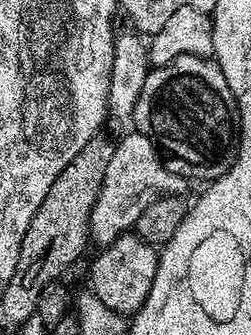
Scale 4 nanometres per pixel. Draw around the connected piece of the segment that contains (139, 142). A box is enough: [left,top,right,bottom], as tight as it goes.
[89,132,188,248]

